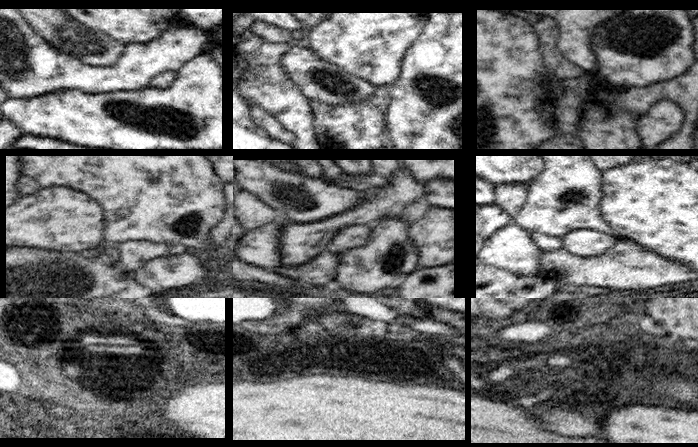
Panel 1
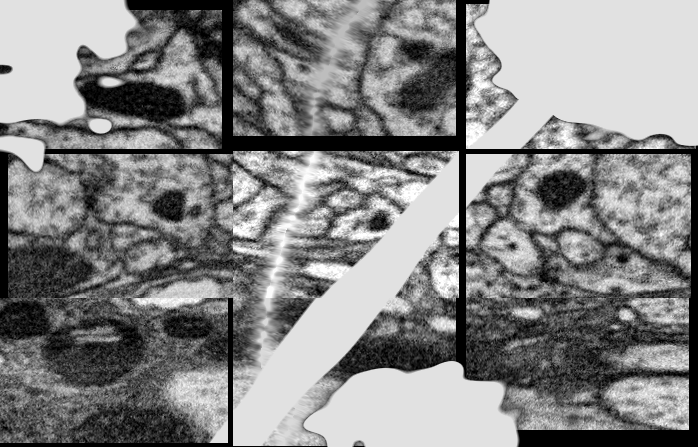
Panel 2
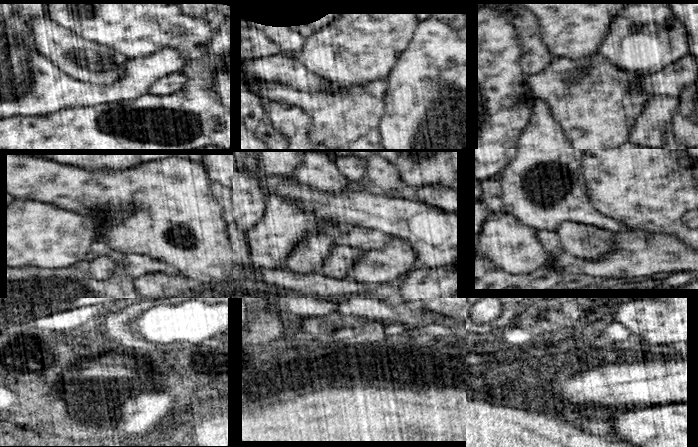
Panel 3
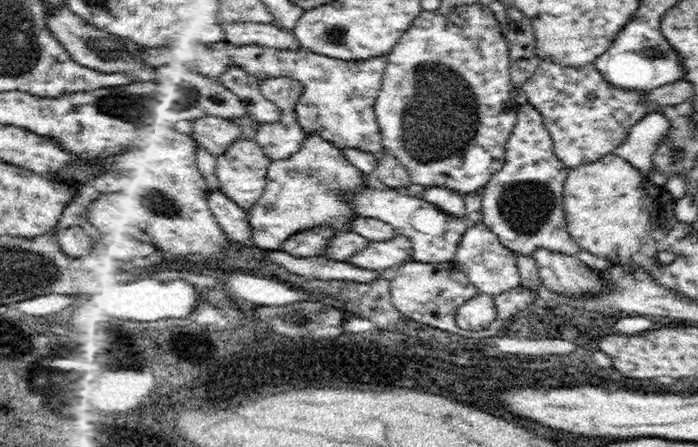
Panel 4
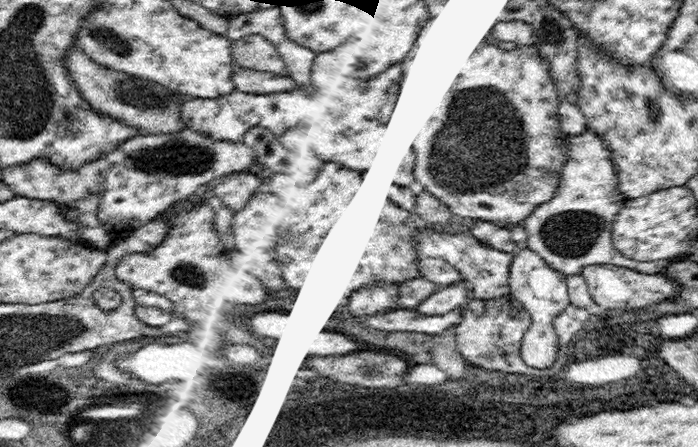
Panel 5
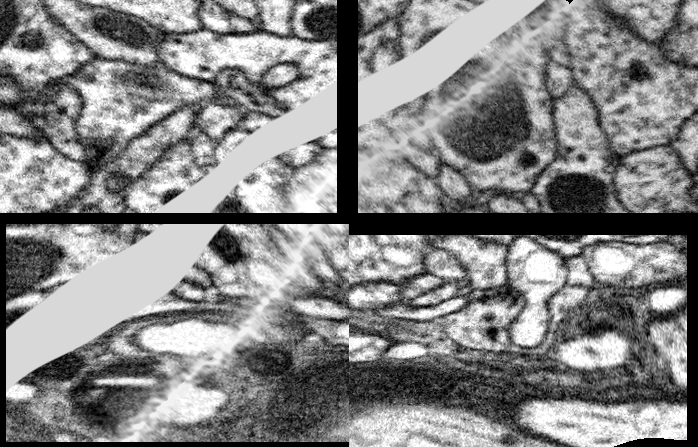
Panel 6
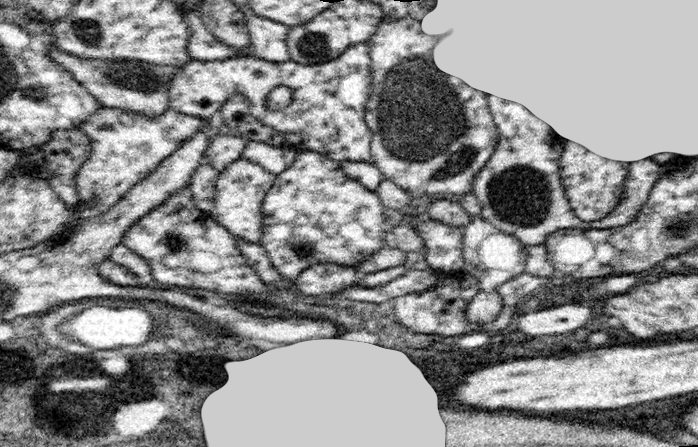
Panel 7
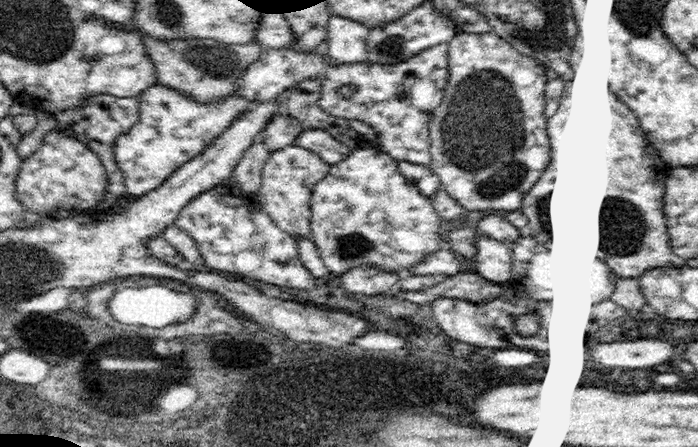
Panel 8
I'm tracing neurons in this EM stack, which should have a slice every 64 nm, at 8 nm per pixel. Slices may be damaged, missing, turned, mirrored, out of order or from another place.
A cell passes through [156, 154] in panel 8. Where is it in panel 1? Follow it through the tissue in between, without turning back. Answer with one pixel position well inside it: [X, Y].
[201, 110]

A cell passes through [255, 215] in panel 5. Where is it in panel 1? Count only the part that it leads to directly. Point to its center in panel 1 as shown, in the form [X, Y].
[251, 212]

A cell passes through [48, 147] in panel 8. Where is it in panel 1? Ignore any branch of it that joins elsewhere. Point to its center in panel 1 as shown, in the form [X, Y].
[57, 219]

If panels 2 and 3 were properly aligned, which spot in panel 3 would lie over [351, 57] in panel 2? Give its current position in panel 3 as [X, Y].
[373, 113]

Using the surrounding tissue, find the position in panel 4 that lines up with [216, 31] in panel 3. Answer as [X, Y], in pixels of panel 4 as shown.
[221, 6]

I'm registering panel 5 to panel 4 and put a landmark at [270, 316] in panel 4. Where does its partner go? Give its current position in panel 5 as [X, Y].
[337, 367]

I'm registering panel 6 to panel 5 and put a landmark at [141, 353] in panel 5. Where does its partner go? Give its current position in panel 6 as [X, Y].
[174, 328]

